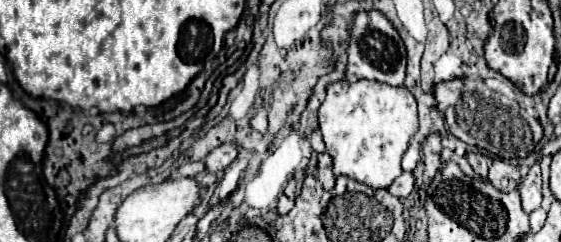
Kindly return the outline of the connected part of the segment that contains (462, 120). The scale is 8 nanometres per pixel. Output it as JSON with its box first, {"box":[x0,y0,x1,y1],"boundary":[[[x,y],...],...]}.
{"box":[435,79,543,159],"boundary":[[[463,79],[439,83],[435,85],[435,99],[437,107],[445,109],[449,131],[463,143],[493,153],[493,157],[501,157],[499,153],[503,147],[503,159],[525,159],[543,139],[543,127],[538,120],[529,115],[517,101],[497,91],[483,89],[481,81],[471,81],[471,85]]]}

